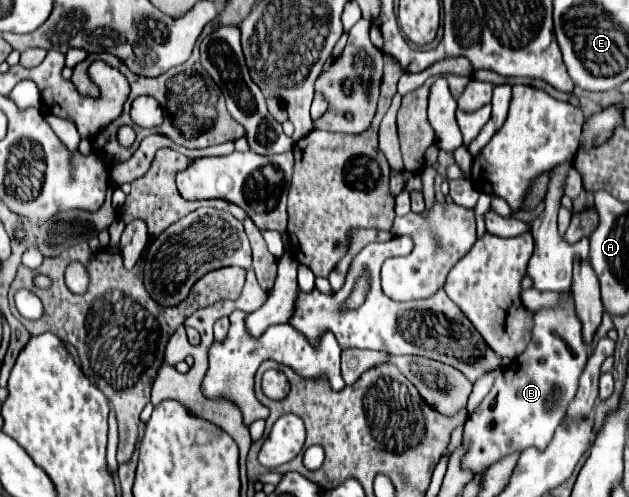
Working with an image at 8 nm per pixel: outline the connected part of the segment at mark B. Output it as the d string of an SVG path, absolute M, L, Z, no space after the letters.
M564 292L556 308L536 310L532 340L526 350L498 374L494 388L466 422L464 444L468 444L468 454L464 454L464 468L480 472L516 450L548 446L566 414L568 402L578 390L578 378L588 354L590 346L582 338L582 324L574 310L572 292Z

